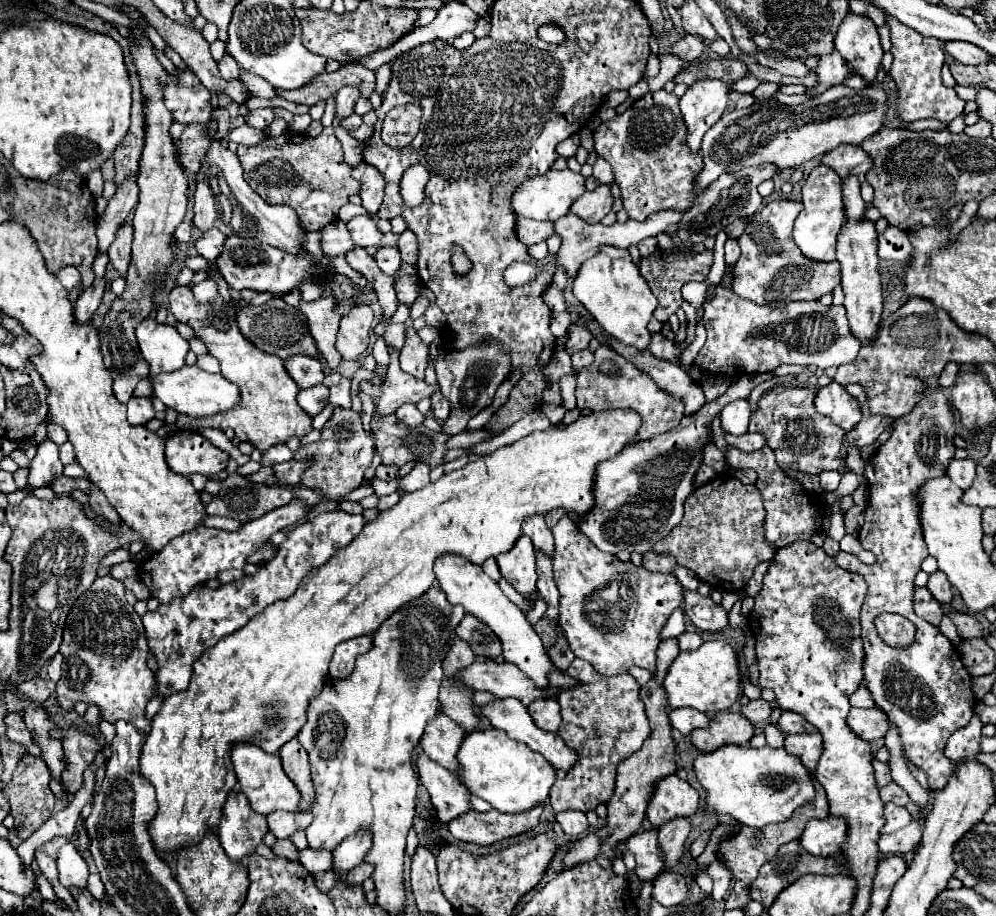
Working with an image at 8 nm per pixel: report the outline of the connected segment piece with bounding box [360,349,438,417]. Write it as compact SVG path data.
M388 349L390 365L382 383L374 385L370 381L362 381L362 393L370 395L374 401L374 415L372 417L386 417L392 415L404 403L418 403L422 397L430 397L438 387L430 387L424 381L416 381L414 377L406 375L398 365L398 349Z

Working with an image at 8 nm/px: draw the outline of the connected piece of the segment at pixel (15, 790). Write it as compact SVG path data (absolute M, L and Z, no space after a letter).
M24 755L12 775L12 781L8 783L8 789L6 789L6 797L12 807L14 827L16 827L20 839L28 839L54 813L56 797L48 785L50 785L50 771L48 771L44 759L34 757L34 755Z

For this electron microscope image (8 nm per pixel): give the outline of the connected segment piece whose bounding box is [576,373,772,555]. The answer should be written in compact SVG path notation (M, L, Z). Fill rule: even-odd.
M760 373L740 377L738 383L730 385L724 395L706 403L698 413L684 417L672 431L666 431L650 441L628 445L620 455L602 461L596 469L596 505L586 517L576 519L578 529L604 553L614 555L618 551L636 551L642 555L650 551L654 543L666 537L666 533L670 533L682 519L682 505L692 493L692 479L702 461L700 449L708 443L712 417L730 401L746 399L748 393L766 379L772 379L772 375Z

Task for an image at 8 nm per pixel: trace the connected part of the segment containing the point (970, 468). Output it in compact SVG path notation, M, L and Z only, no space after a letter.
M954 459L948 469L946 469L946 475L960 487L960 489L968 489L974 481L974 475L976 475L976 465L970 461L970 459Z

